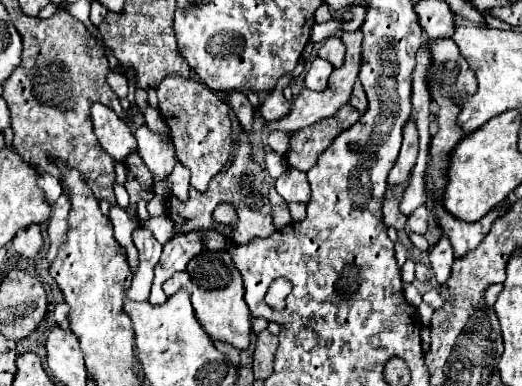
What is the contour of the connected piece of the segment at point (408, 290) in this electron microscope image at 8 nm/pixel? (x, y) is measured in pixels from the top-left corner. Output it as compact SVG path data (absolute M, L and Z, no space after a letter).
M404 283L404 297L406 297L406 301L408 301L410 305L414 305L414 307L418 307L418 305L422 303L422 295L420 295L420 291L414 287L414 283Z

